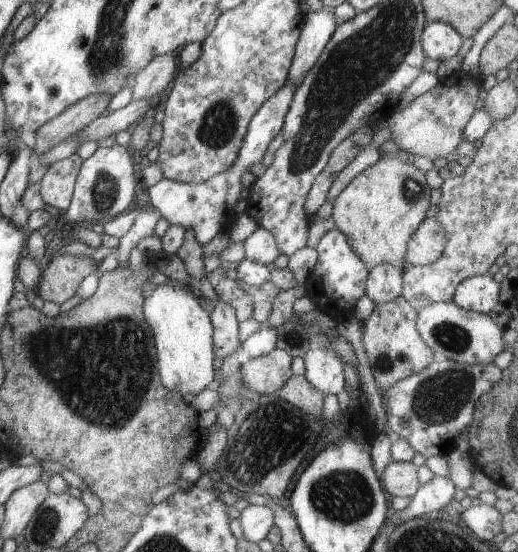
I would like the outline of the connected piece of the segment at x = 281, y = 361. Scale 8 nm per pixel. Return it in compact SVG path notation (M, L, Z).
M279 348L250 359L242 364L244 386L260 395L270 395L292 376L291 361L289 354Z

